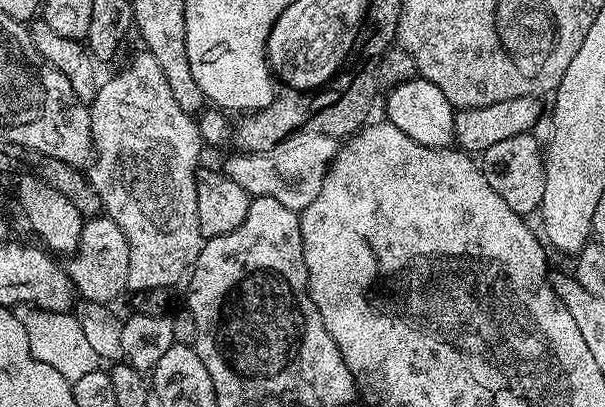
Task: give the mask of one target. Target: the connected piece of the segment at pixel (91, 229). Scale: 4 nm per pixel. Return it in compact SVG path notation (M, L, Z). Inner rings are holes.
M106 216L86 219L83 232L79 237L78 249L70 255L71 263L66 263L67 275L76 291L88 298L91 304L111 304L119 293L127 290L127 273L129 272L129 248L125 236L117 224Z

